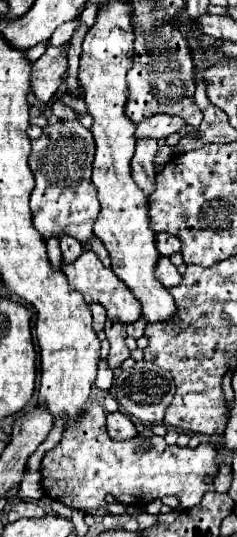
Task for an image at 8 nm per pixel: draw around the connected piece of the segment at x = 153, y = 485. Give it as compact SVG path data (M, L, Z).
M90 403L72 427L64 425L60 443L44 455L42 487L54 501L86 513L98 513L104 507L106 495L114 495L116 501L134 507L174 495L182 509L190 509L202 501L204 493L214 489L214 483L206 483L204 479L220 471L218 443L200 443L196 449L168 445L164 437L154 435L150 429L130 441L112 441L106 433L104 419L102 405Z

